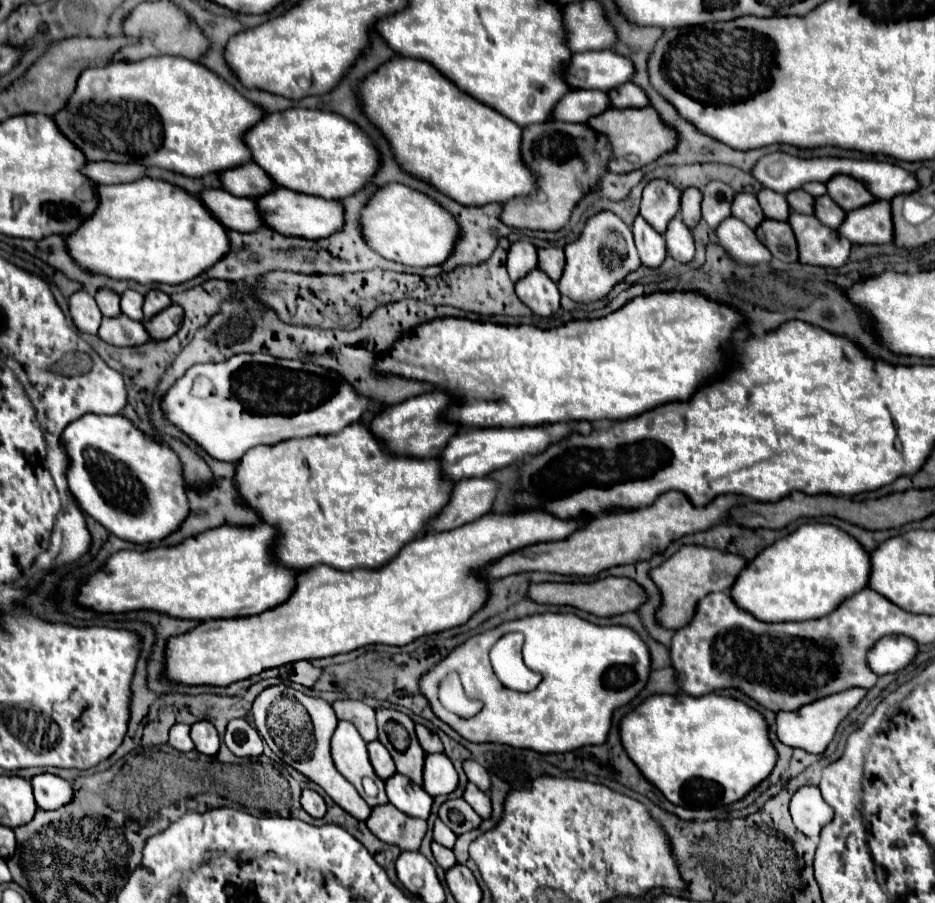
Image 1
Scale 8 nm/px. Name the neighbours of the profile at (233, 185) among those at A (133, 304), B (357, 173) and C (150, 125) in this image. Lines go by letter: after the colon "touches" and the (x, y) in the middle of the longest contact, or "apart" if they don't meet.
A: apart
B: touches (264, 172)
C: touches (233, 167)

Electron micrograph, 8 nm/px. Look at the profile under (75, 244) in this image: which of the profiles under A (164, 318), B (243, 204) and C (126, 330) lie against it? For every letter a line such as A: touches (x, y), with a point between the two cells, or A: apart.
A: apart
B: touches (211, 214)
C: apart

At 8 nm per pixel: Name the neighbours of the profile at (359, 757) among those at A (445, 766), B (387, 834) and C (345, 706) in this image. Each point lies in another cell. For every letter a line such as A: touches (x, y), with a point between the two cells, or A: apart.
A: apart
B: touches (380, 805)
C: touches (355, 729)

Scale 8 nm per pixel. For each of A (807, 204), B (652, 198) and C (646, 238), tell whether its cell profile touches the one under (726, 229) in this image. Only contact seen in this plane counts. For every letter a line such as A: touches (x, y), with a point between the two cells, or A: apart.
A: apart
B: apart
C: apart

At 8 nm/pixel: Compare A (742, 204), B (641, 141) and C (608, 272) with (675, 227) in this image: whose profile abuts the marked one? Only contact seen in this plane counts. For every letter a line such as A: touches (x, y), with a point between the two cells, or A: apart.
A: apart
B: apart
C: apart

